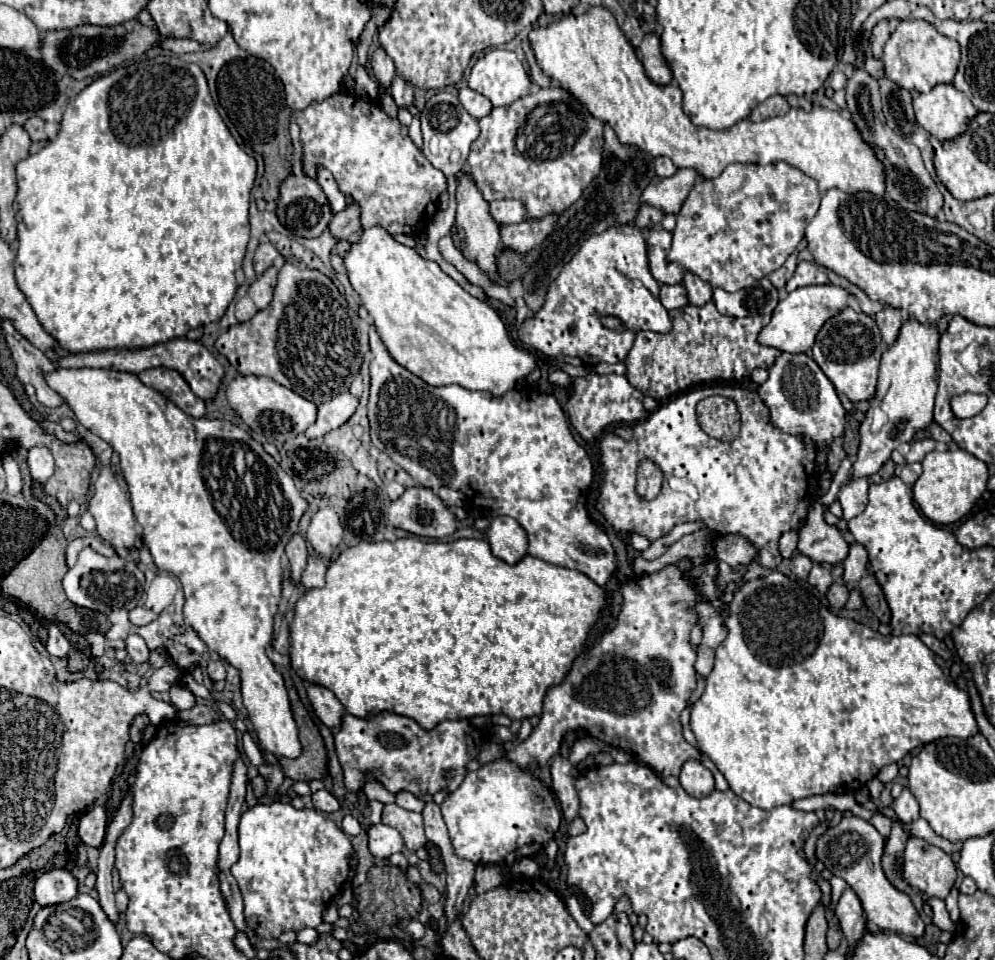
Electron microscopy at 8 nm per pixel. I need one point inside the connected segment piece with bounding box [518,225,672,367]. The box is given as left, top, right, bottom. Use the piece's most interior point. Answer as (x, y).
(616, 280)

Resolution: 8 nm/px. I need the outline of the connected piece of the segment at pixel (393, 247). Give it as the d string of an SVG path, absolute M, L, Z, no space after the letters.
M374 225L370 229L362 229L358 243L352 243L344 255L344 267L348 271L350 285L360 295L362 305L374 319L374 327L390 357L424 383L432 387L458 383L466 389L488 391L500 399L536 369L536 359L532 353L518 349L510 341L504 321L486 301L480 301L464 291L434 261L422 259L412 247L394 241L384 227Z

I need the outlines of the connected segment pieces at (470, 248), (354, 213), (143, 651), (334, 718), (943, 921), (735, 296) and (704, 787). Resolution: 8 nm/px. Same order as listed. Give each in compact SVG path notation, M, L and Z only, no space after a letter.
M464 171L458 177L458 187L456 187L456 203L458 203L458 211L456 211L456 231L462 237L462 253L468 259L474 259L476 265L496 283L502 283L502 279L496 273L496 261L494 261L494 253L500 245L500 227L494 221L494 217L490 215L488 203L484 201L480 189L476 187L472 173Z
M356 201L346 205L344 211L334 213L334 217L330 221L330 231L336 239L346 239L352 233L360 231L360 209L358 209Z
M128 635L126 637L126 651L136 663L148 661L148 655L150 655L150 651L146 647L146 641L140 635Z
M310 683L308 689L308 701L312 703L312 709L316 713L316 717L330 729L336 729L342 721L342 713L344 713L344 707L342 703L336 699L336 695L322 687L322 685L316 685L316 683Z
M928 897L926 903L934 909L934 923L936 923L942 931L954 933L954 923L952 923L950 917L948 917L948 911L946 911L946 907L944 907L944 901L942 901L942 899L936 899L936 897Z
M762 279L756 287L728 293L714 289L714 303L722 315L748 317L748 315L770 315L778 303L778 291L768 279Z
M686 761L680 771L680 785L696 799L702 799L714 791L714 777L700 761Z

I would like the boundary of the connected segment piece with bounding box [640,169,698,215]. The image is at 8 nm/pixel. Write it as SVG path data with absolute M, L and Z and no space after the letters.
M678 169L672 177L654 177L650 185L642 191L642 203L648 203L662 213L678 213L682 207L682 201L686 199L686 193L690 193L698 173L694 169Z

